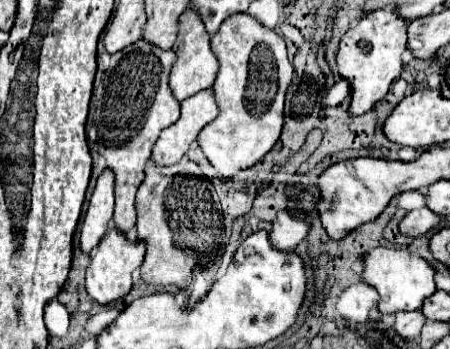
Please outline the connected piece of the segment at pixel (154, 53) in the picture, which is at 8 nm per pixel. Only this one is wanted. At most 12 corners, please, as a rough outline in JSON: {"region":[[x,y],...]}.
{"region":[[172,49],[112,55],[98,151],[116,173],[114,223],[136,227],[136,191],[180,117]]}

